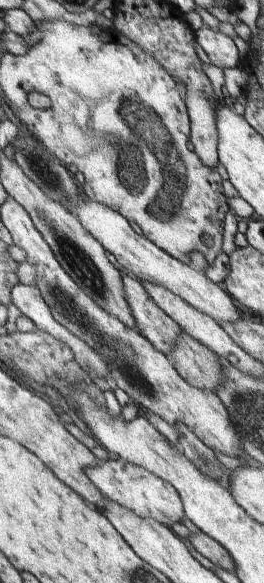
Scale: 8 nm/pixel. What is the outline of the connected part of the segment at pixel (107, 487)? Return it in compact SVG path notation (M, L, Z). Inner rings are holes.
M109 458L107 462L100 460L96 467L89 467L86 472L93 484L97 485L110 501L128 507L128 510L142 518L155 520L171 528L172 524L181 523L182 518L186 516L176 488L142 466L136 466L120 458Z

